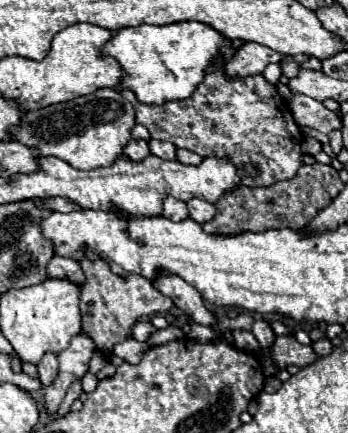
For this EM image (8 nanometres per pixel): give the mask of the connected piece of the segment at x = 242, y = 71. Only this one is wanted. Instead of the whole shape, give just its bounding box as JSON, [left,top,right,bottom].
[224,42,286,76]

